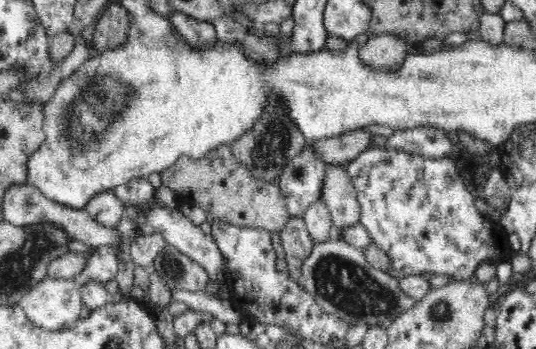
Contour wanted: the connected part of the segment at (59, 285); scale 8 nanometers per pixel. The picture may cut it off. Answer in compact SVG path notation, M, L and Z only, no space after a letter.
M44 277L18 304L27 319L46 331L72 327L82 311L81 289L74 280Z

